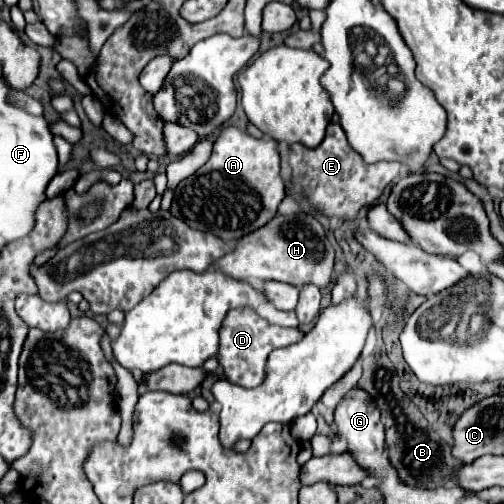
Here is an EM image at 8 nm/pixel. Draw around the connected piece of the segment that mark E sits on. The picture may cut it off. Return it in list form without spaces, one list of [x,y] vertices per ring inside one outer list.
[[[336,122],[328,124],[326,136],[318,148],[308,150],[302,144],[292,144],[288,162],[292,166],[292,184],[300,184],[304,198],[314,210],[338,220],[354,220],[360,208],[376,204],[384,188],[398,178],[402,168],[400,162],[364,162],[364,158],[352,150],[342,126]]]

